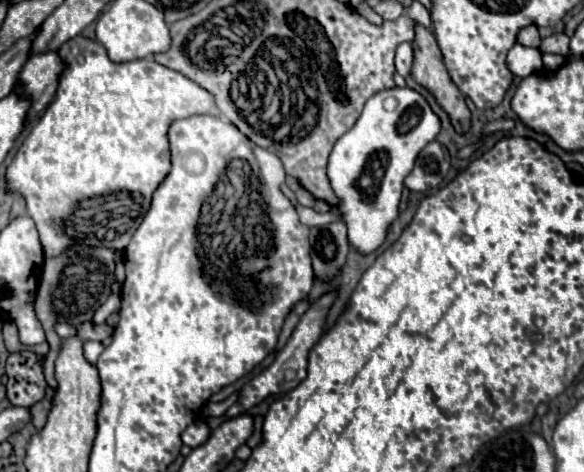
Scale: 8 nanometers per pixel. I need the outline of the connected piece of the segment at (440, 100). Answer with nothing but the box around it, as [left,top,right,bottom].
[412,27,470,135]

